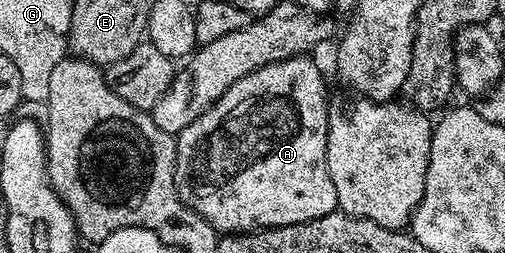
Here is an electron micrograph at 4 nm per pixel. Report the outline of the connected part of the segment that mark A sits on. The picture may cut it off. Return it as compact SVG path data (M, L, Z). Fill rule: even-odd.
M297 56L281 62L267 62L254 72L250 72L229 84L222 91L216 103L202 112L194 124L190 124L176 140L176 191L184 205L201 214L221 235L242 234L253 230L271 230L274 226L289 226L299 222L309 222L333 213L337 209L334 180L330 180L328 167L328 90L324 87L324 78L320 70L311 62L311 57Z

